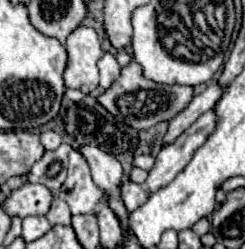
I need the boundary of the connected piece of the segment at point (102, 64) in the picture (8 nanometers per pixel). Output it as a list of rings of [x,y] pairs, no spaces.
[[[103,53],[103,57],[97,61],[97,67],[101,73],[101,87],[103,89],[107,89],[119,77],[119,71],[121,71],[121,67],[117,65],[117,61],[111,53]]]

